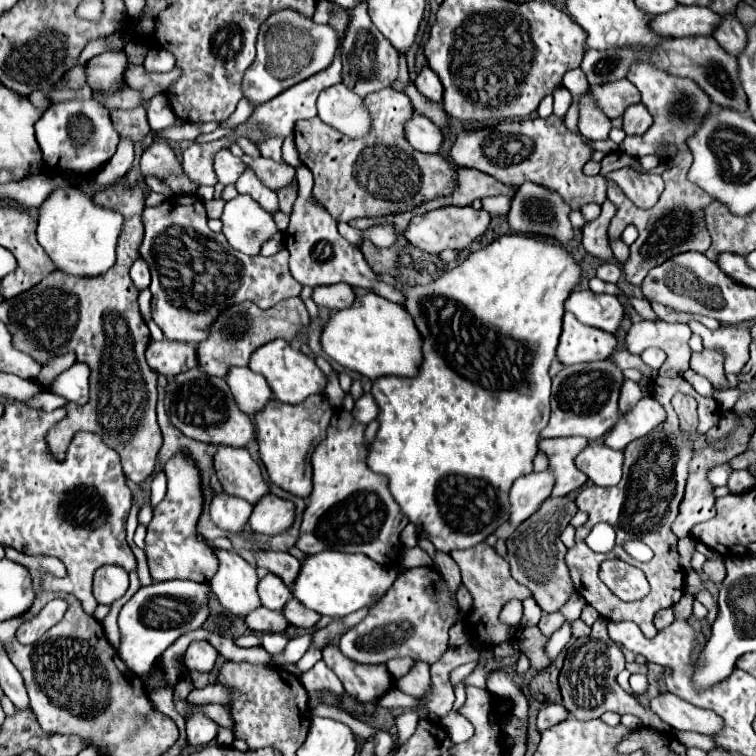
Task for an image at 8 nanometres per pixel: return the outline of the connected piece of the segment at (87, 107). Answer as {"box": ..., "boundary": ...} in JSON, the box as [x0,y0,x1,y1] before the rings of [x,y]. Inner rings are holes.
{"box":[36,99,120,175],"boundary":[[[72,99],[52,103],[36,123],[36,141],[40,145],[44,165],[76,175],[102,169],[116,153],[118,139],[120,135],[112,125],[108,109],[104,109],[94,99]]]}

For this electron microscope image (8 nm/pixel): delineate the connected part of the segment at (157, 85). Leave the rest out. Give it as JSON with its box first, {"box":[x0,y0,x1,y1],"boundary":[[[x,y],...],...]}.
{"box":[124,63,180,103],"boundary":[[[128,63],[126,71],[124,71],[124,81],[128,83],[128,87],[140,91],[142,101],[146,103],[158,91],[164,91],[178,75],[180,75],[180,71],[176,71],[176,69],[172,69],[170,73],[148,73],[144,69],[144,65]]]}

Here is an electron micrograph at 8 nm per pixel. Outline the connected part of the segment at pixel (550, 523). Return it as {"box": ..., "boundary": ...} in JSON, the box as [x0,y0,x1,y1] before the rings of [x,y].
{"box":[506,497,578,613],"boundary":[[[550,497],[544,501],[544,507],[540,507],[540,511],[536,515],[532,515],[532,519],[528,519],[520,527],[516,527],[516,531],[508,539],[506,561],[510,563],[512,577],[532,591],[534,601],[546,613],[558,611],[568,601],[568,597],[574,593],[572,579],[568,575],[566,563],[564,563],[566,547],[558,537],[564,531],[564,527],[570,523],[570,519],[574,517],[576,511],[578,511],[576,503],[570,497],[564,497],[564,499]]]}

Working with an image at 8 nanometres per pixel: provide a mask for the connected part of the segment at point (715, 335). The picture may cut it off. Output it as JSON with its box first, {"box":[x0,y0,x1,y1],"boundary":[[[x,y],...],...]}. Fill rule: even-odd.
{"box":[688,321,752,373],"boundary":[[[698,321],[688,323],[692,333],[703,339],[703,347],[724,349],[726,373],[740,373],[748,363],[748,345],[752,341],[750,327],[746,323],[738,325],[720,325],[720,329],[710,331]]]}

